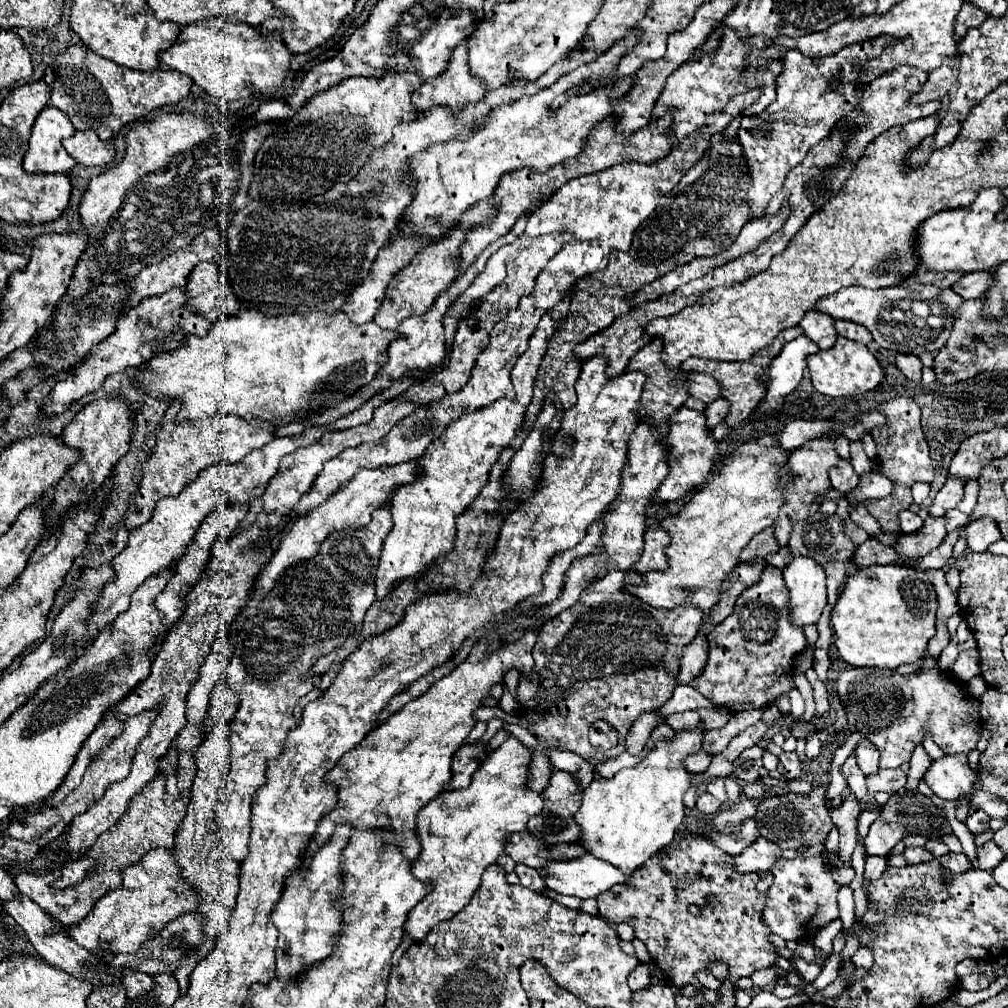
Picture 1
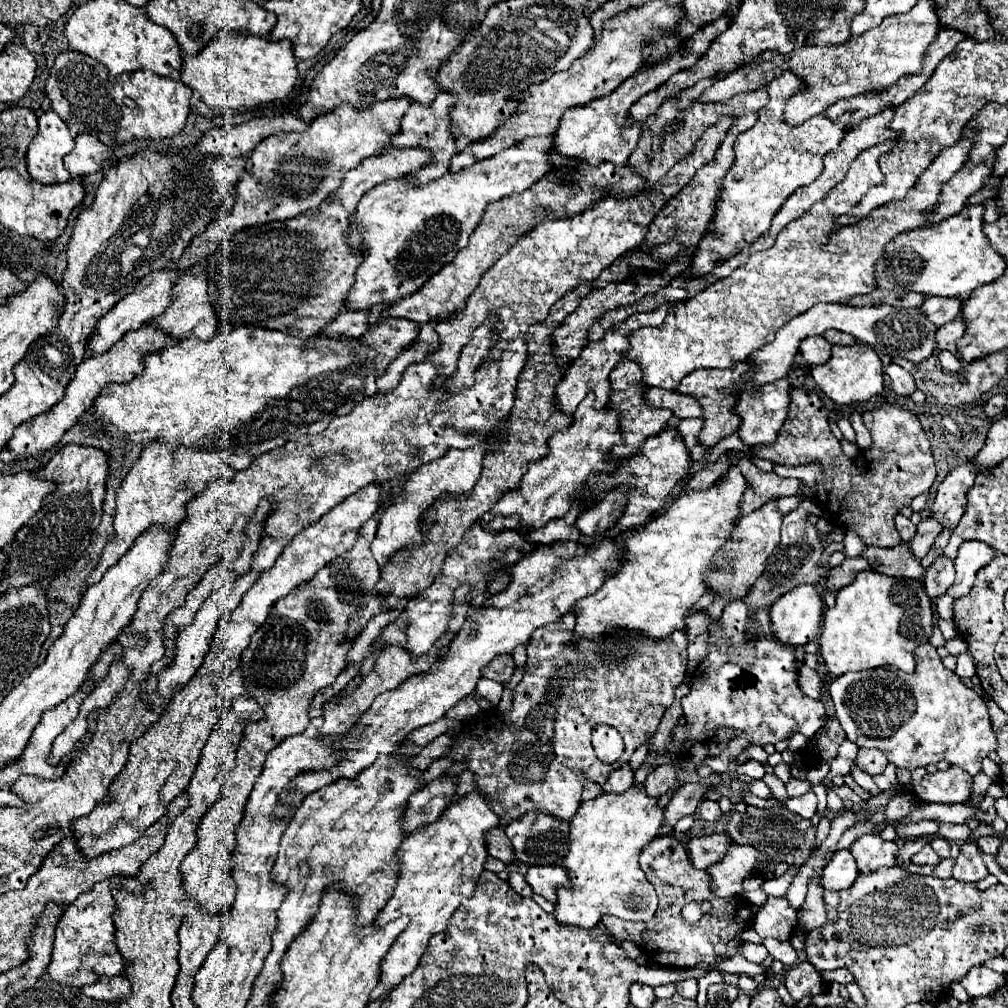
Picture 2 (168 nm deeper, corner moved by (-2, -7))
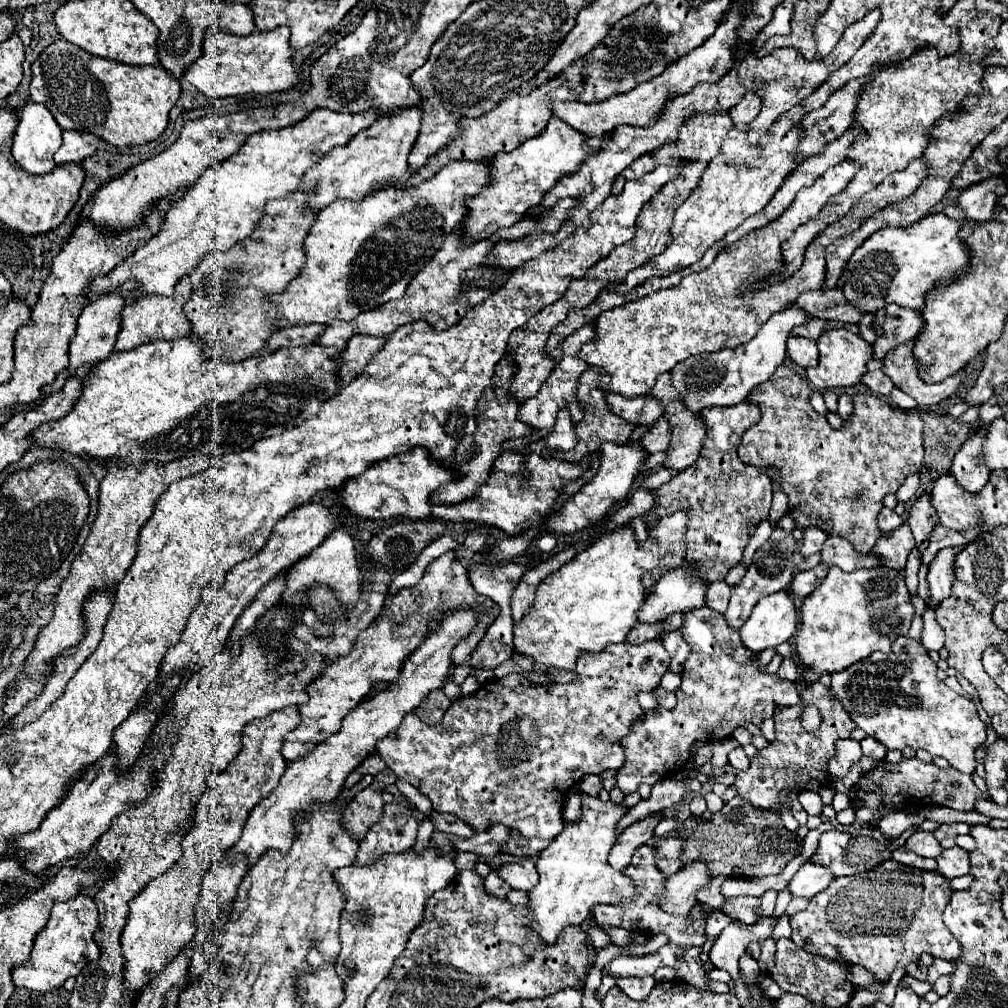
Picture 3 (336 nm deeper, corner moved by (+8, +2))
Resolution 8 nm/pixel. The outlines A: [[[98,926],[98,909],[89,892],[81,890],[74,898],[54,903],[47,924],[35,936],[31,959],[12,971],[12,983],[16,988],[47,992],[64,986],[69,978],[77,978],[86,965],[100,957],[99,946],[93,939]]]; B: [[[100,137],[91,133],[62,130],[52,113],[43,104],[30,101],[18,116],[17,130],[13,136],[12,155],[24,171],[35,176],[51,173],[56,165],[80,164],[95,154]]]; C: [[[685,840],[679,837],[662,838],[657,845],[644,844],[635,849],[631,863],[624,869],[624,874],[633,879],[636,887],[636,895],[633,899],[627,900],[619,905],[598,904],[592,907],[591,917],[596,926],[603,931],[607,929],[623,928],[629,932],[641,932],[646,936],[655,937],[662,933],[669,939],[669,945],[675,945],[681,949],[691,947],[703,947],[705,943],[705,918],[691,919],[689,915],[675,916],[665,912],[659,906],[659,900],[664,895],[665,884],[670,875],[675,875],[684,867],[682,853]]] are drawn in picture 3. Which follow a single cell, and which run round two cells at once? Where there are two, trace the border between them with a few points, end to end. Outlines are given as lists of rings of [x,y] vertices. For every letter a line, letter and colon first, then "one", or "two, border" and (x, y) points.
A: one
B: two, border (62, 130), (61, 143), (53, 156), (56, 164)
C: two, border (656, 847), (655, 863), (667, 877)

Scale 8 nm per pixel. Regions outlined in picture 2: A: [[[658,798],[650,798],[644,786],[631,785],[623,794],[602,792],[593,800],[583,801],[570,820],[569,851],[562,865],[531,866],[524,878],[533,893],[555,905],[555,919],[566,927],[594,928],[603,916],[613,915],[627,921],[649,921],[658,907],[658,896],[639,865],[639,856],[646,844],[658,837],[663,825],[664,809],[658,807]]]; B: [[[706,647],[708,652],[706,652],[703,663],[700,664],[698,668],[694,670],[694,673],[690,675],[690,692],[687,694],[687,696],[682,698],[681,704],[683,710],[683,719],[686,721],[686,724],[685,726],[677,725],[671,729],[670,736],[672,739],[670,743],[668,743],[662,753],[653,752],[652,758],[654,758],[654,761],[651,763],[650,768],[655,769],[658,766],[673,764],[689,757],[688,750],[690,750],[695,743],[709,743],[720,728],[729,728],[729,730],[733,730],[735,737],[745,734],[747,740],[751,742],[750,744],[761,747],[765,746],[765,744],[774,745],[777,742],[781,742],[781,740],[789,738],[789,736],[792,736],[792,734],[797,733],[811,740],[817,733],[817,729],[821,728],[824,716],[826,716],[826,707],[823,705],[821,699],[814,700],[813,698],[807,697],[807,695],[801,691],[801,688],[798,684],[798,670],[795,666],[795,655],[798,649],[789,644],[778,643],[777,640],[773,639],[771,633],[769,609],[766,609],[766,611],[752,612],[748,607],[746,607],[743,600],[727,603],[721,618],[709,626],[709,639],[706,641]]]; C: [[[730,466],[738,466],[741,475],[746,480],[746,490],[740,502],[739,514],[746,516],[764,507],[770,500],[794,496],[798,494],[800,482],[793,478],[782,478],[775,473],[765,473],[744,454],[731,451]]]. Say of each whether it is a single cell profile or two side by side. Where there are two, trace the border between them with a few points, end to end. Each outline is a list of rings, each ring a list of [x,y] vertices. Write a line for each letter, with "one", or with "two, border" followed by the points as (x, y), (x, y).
A: two, border (562, 865), (566, 883), (559, 884), (555, 888), (554, 904)
B: one
C: one

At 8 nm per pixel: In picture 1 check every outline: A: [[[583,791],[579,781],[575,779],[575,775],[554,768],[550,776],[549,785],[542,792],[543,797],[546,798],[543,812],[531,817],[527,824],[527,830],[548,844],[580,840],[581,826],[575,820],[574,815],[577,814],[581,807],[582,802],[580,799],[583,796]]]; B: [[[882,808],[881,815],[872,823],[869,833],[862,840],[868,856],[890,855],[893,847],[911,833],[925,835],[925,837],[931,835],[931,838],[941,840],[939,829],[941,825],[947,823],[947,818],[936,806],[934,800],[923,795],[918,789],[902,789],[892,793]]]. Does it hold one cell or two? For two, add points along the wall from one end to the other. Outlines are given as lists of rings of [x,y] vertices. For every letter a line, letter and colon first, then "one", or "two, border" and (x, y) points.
A: one
B: one

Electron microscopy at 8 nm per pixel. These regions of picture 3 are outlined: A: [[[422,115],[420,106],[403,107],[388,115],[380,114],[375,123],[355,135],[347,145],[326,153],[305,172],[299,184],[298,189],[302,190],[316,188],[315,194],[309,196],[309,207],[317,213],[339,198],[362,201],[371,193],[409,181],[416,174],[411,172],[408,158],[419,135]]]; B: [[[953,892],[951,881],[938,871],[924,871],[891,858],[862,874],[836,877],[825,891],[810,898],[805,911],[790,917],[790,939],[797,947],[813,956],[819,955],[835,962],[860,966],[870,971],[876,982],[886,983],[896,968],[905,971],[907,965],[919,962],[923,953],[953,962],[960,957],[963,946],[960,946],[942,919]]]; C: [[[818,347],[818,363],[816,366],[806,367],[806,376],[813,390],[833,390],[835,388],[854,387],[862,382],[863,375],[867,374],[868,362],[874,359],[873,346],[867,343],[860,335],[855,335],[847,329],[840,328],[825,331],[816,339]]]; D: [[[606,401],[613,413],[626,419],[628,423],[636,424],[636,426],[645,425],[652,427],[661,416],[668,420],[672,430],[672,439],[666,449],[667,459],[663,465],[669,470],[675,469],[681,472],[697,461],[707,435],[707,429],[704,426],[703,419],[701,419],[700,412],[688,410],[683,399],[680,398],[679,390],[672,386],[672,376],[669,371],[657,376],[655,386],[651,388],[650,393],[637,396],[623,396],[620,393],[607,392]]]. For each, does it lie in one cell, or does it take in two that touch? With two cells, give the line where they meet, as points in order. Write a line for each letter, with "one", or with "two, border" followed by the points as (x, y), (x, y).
A: one
B: one
C: one
D: two, border (649, 394), (654, 395), (662, 403), (664, 415)

